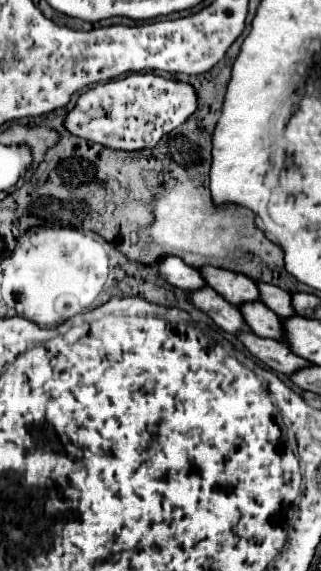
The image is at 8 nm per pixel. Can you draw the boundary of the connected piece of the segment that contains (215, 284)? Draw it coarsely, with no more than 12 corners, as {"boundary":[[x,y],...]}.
{"boundary":[[201,267],[207,285],[233,305],[259,299],[241,273]]}

